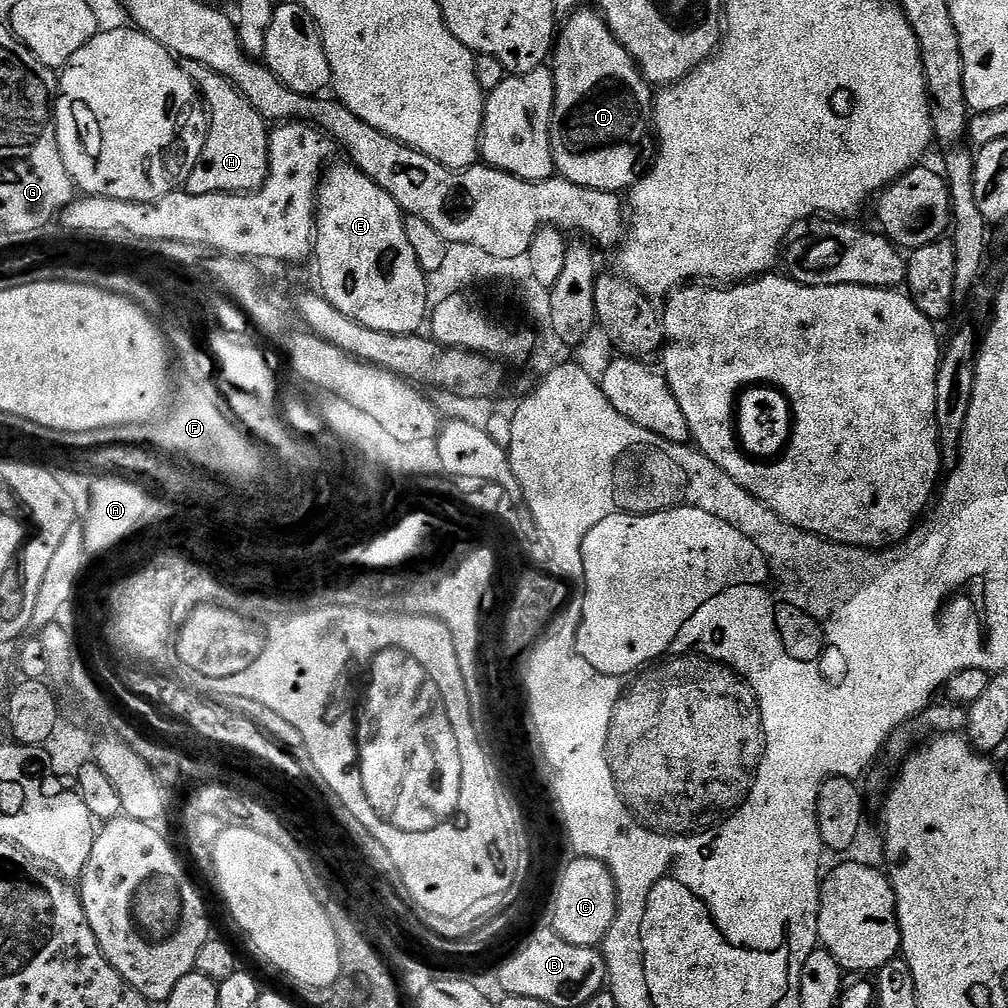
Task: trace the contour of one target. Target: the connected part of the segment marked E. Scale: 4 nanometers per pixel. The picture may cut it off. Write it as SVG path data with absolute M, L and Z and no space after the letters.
M333 163L321 175L320 188L316 191L314 261L316 276L320 279L319 291L338 311L362 326L370 326L370 330L403 336L419 333L420 323L423 320L425 323L430 308L426 302L429 281L420 269L414 250L410 250L404 230L405 213L401 212L398 202L394 202L394 198L390 198L390 194L386 194L386 190L382 190L382 186L378 186L366 173L360 172L351 163L343 163Z

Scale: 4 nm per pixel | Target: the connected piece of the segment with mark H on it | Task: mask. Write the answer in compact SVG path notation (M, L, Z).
M185 60L183 70L202 97L206 109L204 149L196 164L191 165L186 191L197 196L207 192L254 192L268 176L269 125L250 106L250 102L225 78L202 62Z

